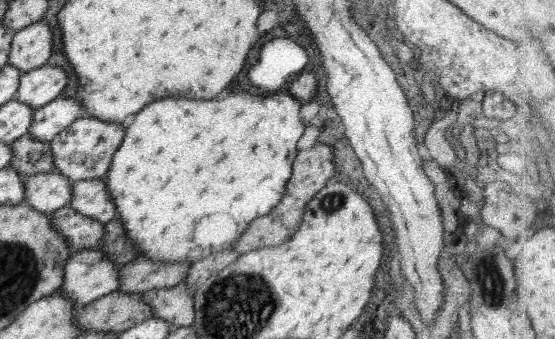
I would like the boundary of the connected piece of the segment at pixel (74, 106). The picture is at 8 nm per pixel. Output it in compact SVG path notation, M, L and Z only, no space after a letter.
M58 96L33 112L32 124L27 134L34 140L50 142L78 119L80 112L82 108L77 98Z

